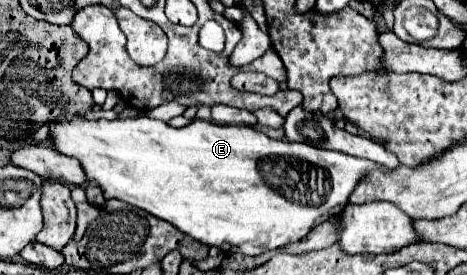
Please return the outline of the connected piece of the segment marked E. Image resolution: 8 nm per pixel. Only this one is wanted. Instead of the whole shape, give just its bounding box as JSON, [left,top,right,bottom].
[50,115,388,255]

